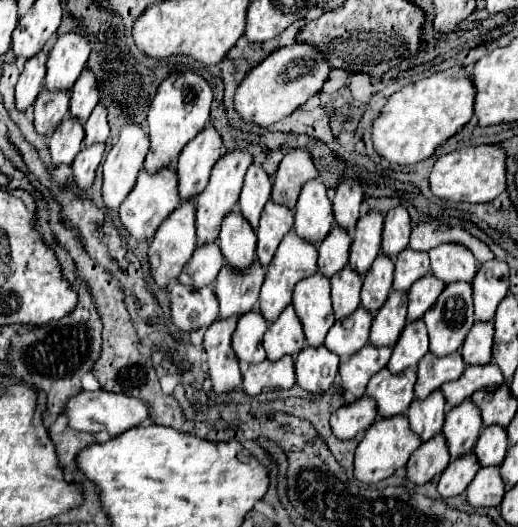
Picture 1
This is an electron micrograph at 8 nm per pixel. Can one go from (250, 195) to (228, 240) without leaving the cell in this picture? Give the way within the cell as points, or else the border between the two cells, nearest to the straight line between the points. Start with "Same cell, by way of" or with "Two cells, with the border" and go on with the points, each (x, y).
Two cells, with the border (237, 208), (240, 210), (242, 217), (245, 217), (246, 221), (254, 229), (256, 229)

